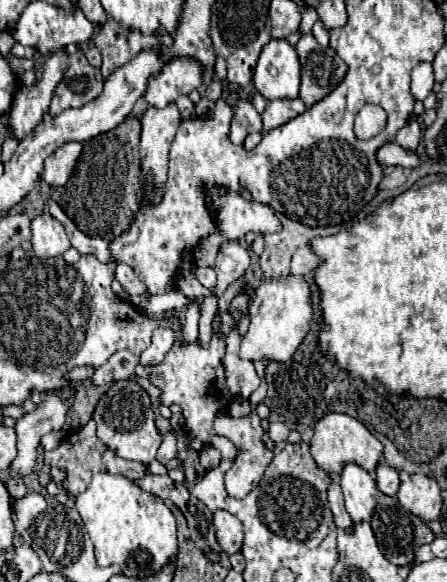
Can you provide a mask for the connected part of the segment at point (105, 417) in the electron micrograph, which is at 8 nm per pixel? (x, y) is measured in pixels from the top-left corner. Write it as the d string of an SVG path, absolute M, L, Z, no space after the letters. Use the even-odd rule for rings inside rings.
M118 381L114 383L104 397L98 401L92 419L98 425L98 437L100 441L110 447L118 457L138 461L148 465L154 461L156 451L162 443L162 435L158 433L154 425L154 411L150 407L148 393L134 381Z

